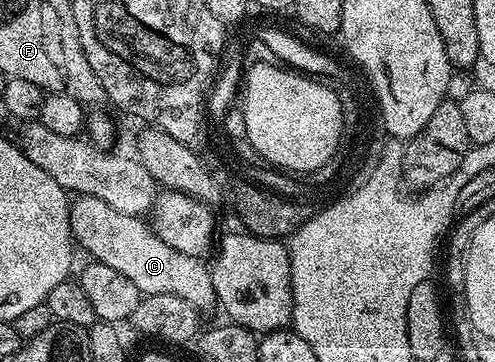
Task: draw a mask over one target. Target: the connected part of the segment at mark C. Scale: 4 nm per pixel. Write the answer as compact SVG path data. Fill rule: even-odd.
M76 196L70 207L74 244L87 249L88 258L109 263L109 267L114 267L131 282L137 283L140 294L168 293L199 307L216 304L210 268L200 258L173 251L173 247L162 241L142 216L125 215L109 207L105 199L96 197Z

